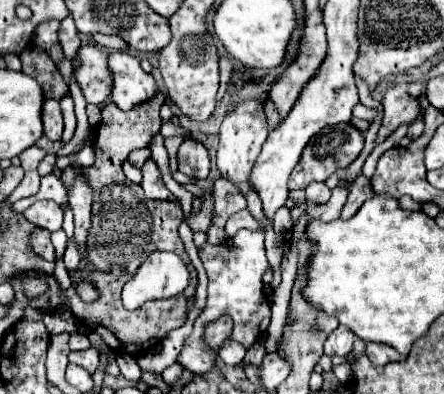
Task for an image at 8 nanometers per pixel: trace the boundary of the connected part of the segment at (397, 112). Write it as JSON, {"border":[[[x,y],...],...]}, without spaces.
{"border":[[[398,83],[388,87],[382,105],[384,105],[384,119],[382,119],[382,127],[378,129],[376,135],[376,145],[384,143],[400,125],[404,123],[412,123],[418,115],[420,115],[420,105],[418,99],[410,99],[406,95],[408,83]]]}

